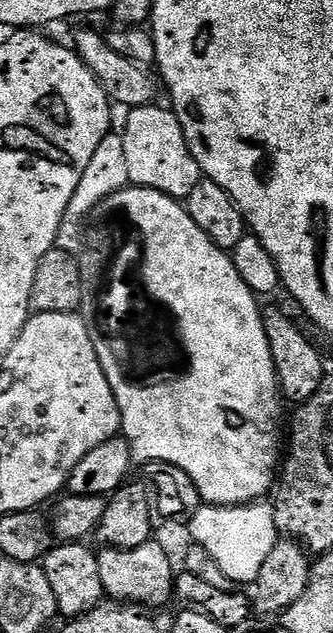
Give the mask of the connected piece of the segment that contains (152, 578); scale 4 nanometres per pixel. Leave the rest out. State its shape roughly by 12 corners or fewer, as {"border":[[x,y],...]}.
{"border":[[150,542],[97,552],[105,596],[161,610],[169,552]]}

